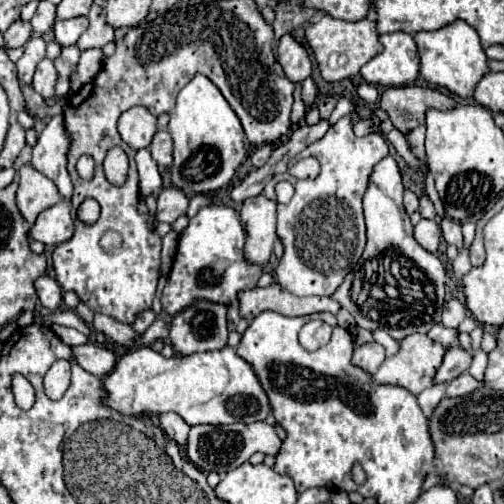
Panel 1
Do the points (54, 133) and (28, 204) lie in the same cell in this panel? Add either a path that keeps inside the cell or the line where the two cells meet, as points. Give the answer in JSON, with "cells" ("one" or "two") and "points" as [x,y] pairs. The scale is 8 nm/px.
{"cells":"two","points":[[30,164],[34,169],[42,172],[55,183],[62,198]]}

